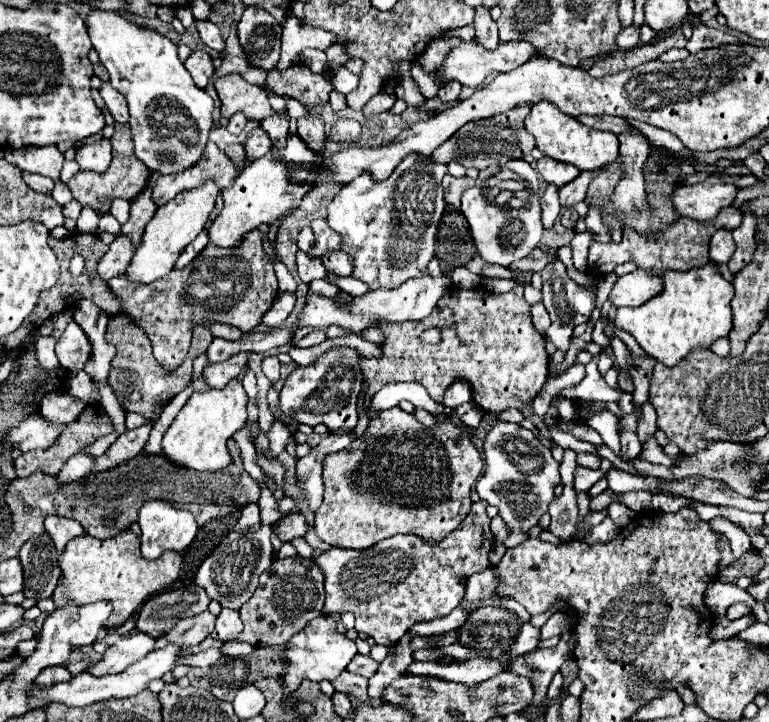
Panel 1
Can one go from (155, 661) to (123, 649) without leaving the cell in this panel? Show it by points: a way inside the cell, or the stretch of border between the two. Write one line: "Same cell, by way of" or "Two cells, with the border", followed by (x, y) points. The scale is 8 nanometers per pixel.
Two cells, with the border (85, 673), (97, 677), (119, 674), (128, 668), (130, 664), (134, 664), (134, 662), (141, 660), (146, 654), (154, 651)

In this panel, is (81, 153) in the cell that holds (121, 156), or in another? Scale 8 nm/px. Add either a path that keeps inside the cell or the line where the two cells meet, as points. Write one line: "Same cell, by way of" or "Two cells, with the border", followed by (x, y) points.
Two cells, with the border (81, 169), (99, 173), (105, 172), (110, 167), (110, 164), (112, 164), (112, 142), (110, 140)

